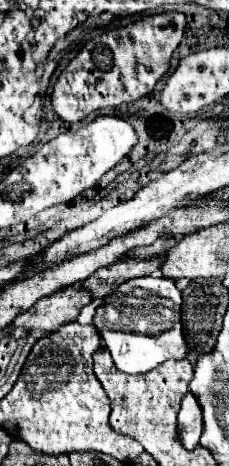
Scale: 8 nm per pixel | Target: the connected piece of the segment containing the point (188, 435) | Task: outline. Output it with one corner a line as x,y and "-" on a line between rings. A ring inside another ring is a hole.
185,394
181,410
179,410
179,439
188,450
193,450
199,444
203,430
202,410
195,396

